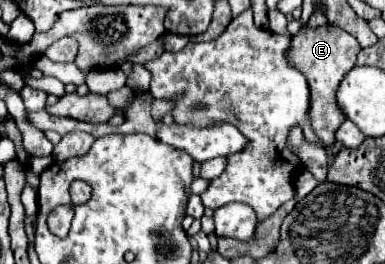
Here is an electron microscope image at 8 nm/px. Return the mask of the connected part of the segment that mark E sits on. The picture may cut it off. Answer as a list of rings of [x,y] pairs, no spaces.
[[[304,25],[298,31],[298,35],[292,37],[290,61],[294,63],[294,67],[298,67],[306,75],[306,79],[310,83],[310,93],[312,93],[310,119],[314,123],[314,133],[328,145],[326,149],[330,149],[330,145],[336,141],[334,133],[346,119],[336,101],[336,91],[338,91],[338,85],[344,79],[344,75],[356,65],[358,51],[360,51],[358,41],[350,33],[346,33],[334,25],[322,25],[322,27],[314,27],[314,29]]]

